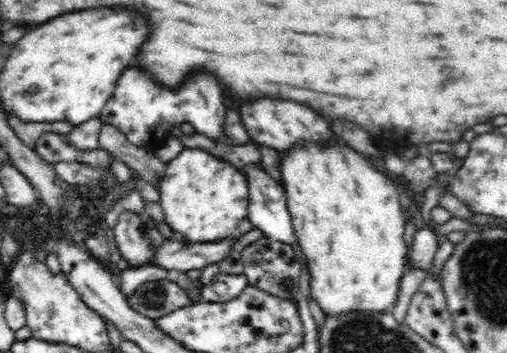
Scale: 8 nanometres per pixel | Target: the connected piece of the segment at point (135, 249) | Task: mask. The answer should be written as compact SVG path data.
M123 212L113 226L115 245L121 259L131 266L143 266L153 259L155 250L167 241L155 226L154 220L135 212Z

